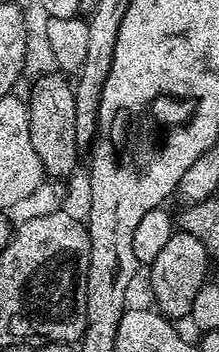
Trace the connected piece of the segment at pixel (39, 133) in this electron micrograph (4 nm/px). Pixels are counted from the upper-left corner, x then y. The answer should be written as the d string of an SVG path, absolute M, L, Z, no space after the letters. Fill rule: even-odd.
M64 74L41 75L33 83L33 92L27 95L31 145L39 153L42 172L54 180L64 180L77 167L79 148L75 141L74 84Z

